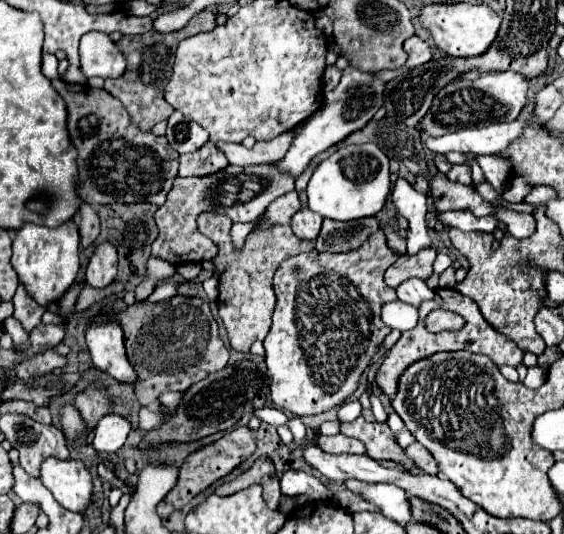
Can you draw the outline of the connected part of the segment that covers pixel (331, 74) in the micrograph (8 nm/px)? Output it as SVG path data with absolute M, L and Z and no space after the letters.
M326 65L326 71L324 71L324 89L336 87L340 77L342 77L342 71L336 65Z

